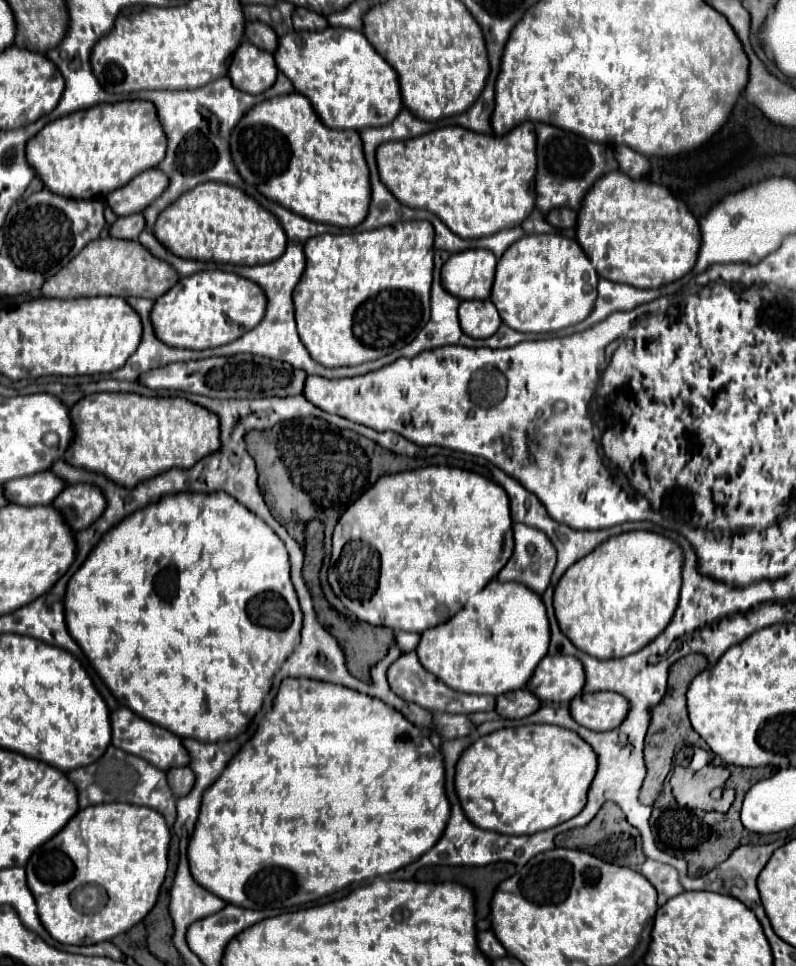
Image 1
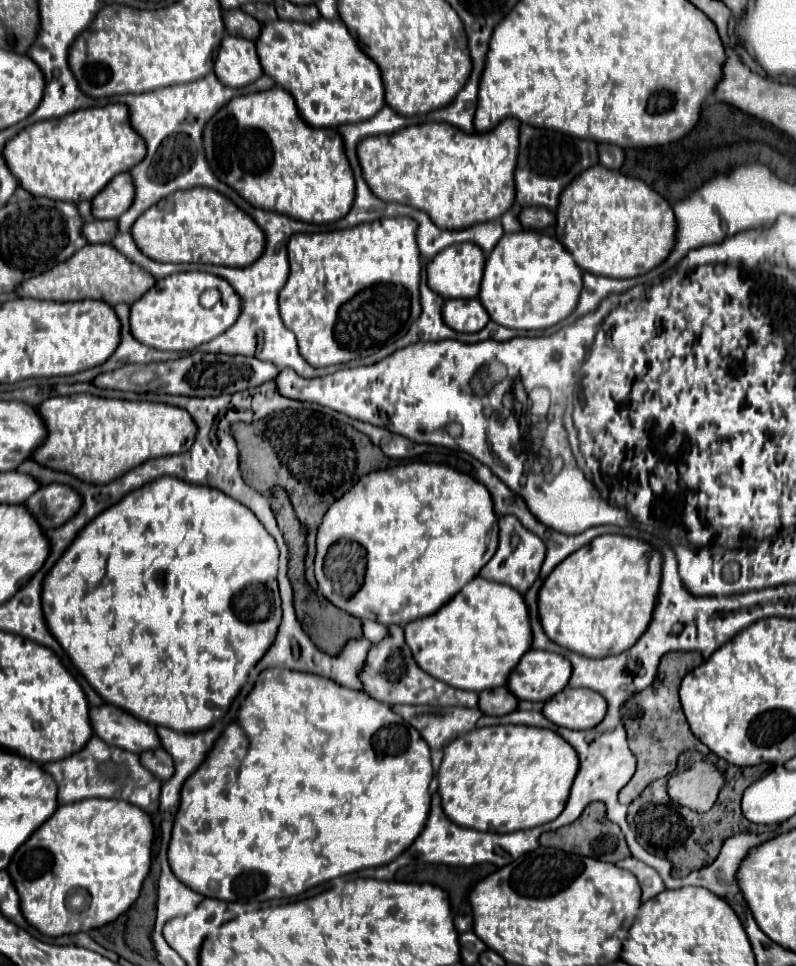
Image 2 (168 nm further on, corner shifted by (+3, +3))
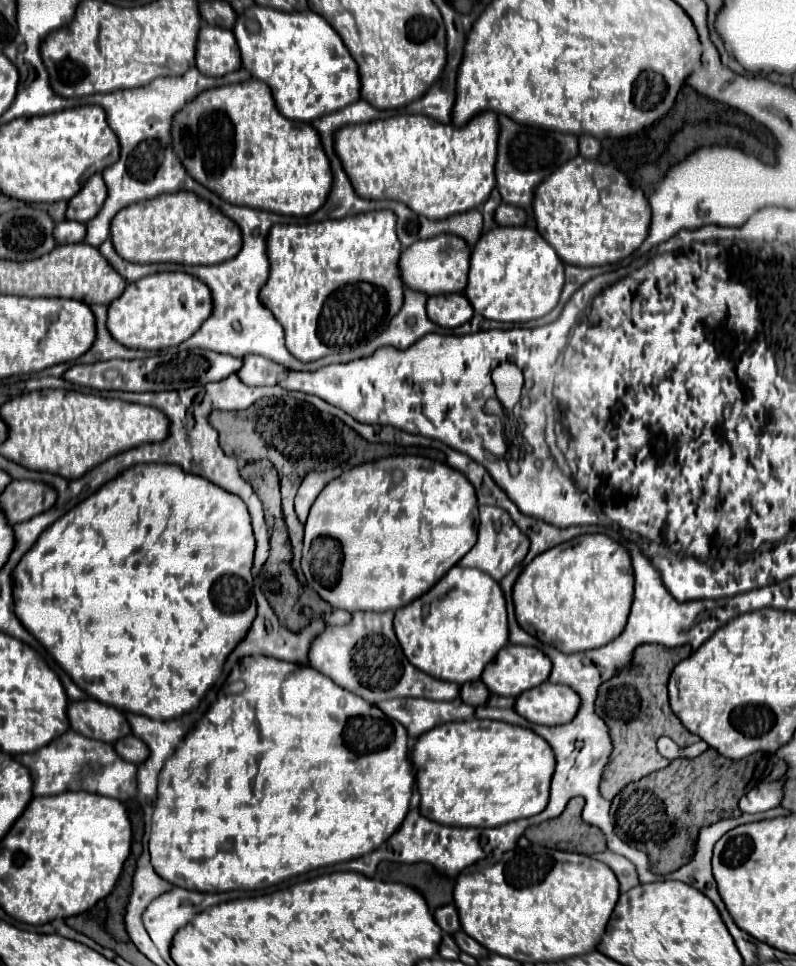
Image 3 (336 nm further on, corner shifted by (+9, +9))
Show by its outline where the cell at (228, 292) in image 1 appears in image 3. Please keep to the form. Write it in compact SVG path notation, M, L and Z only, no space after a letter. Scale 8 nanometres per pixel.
M160 272L130 282L124 292L108 304L106 328L126 348L162 350L188 340L212 314L212 296L206 284L184 272Z

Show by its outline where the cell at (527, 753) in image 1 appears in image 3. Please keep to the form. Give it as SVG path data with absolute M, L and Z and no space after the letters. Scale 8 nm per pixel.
M472 718L436 726L410 752L420 792L420 814L444 826L494 828L544 810L554 774L554 752L528 728Z

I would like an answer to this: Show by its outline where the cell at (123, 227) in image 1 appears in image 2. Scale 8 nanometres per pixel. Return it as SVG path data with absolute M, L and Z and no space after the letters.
M94 220L90 224L86 224L84 228L84 236L88 238L88 242L96 244L96 242L112 242L114 236L118 234L118 222L112 220Z

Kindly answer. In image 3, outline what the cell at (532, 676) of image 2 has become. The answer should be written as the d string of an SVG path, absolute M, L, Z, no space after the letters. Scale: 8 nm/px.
M506 644L504 648L498 650L496 658L482 672L482 682L486 684L486 688L492 694L516 698L516 694L522 694L524 690L530 690L530 688L540 686L542 682L546 682L550 670L552 670L550 658L546 658L546 654L542 654L538 648L534 648L534 646Z

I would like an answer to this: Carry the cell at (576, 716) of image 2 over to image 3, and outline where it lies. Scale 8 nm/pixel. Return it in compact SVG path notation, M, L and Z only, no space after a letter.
M544 682L522 692L516 698L514 710L532 724L558 726L570 722L580 708L580 698L574 690L562 684Z

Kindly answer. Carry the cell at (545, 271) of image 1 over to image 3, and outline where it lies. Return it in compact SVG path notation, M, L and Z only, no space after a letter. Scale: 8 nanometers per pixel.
M496 226L480 236L472 248L470 272L466 284L466 298L472 304L474 312L482 314L488 320L496 322L528 322L548 314L560 298L564 286L564 264L556 252L546 244L546 240L534 228L514 228L514 226Z

